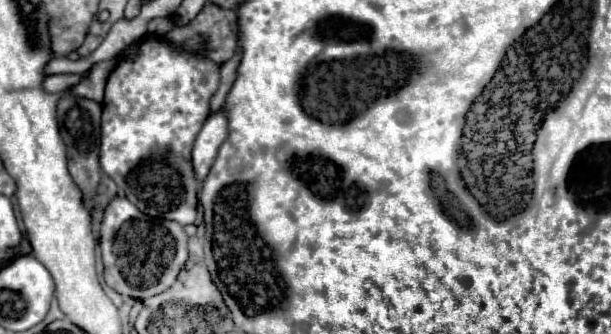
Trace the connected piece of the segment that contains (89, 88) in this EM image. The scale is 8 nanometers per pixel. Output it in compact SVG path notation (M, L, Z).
M94 66L90 70L90 76L86 76L78 86L74 86L72 92L76 96L90 98L100 104L104 98L104 86L106 86L106 78L110 72L112 72L112 66Z

